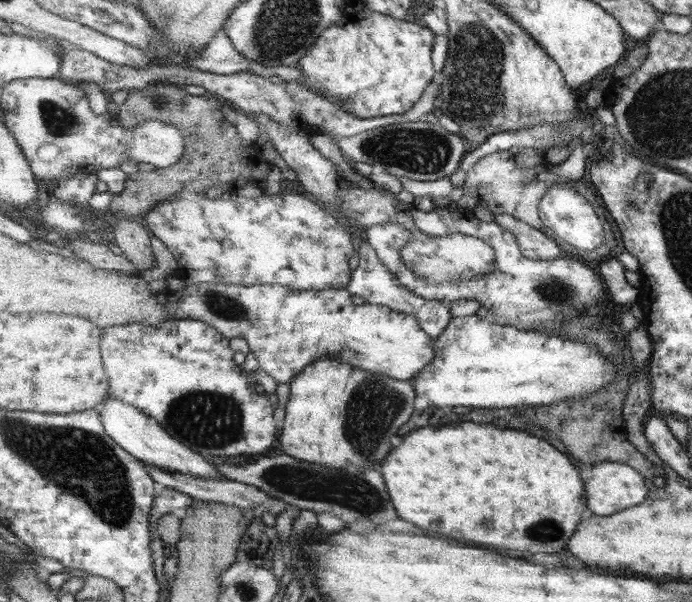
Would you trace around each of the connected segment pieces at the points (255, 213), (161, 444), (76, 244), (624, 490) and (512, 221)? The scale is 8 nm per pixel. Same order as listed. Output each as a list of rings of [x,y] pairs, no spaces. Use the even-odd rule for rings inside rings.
[[[282,189],[278,195],[263,194],[262,197],[247,198],[239,196],[237,200],[173,200],[173,202],[161,202],[155,210],[147,214],[147,228],[157,239],[168,247],[170,253],[178,262],[178,268],[186,272],[190,280],[233,282],[243,287],[253,287],[259,284],[279,284],[288,288],[303,291],[319,291],[327,289],[347,289],[351,283],[351,264],[349,260],[355,256],[353,235],[339,223],[335,214],[327,211],[318,201],[302,192],[285,191]]]
[[[111,394],[102,402],[99,409],[102,413],[102,423],[106,431],[127,452],[138,457],[145,464],[167,469],[173,472],[182,472],[188,475],[205,477],[208,479],[225,479],[222,473],[216,469],[215,463],[207,461],[207,457],[191,450],[183,442],[175,440],[155,418],[151,418],[146,412],[140,411],[134,404],[129,404]]]
[[[69,239],[69,250],[71,250],[76,257],[82,260],[87,260],[97,268],[105,270],[114,270],[124,272],[127,275],[139,275],[137,267],[131,263],[123,254],[115,254],[111,252],[107,245],[98,243],[96,240],[83,239]]]
[[[619,461],[597,463],[589,467],[592,475],[585,480],[586,498],[589,513],[601,516],[611,516],[616,512],[639,506],[646,503],[650,488],[645,484],[646,476],[631,465]]]
[[[497,214],[495,218],[499,225],[516,237],[525,257],[529,257],[531,260],[553,260],[563,254],[561,246],[553,238],[534,228],[533,225],[519,220],[519,217]]]

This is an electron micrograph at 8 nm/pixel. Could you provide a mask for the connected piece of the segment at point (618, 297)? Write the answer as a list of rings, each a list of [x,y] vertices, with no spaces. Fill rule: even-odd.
[[[611,259],[602,262],[599,274],[605,281],[606,291],[615,303],[634,304],[638,302],[641,289],[631,286],[626,277],[626,269],[619,260]]]

